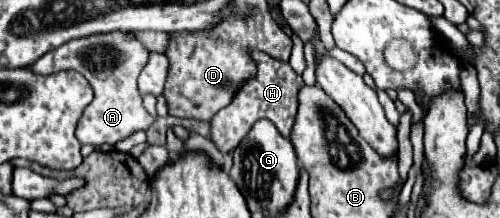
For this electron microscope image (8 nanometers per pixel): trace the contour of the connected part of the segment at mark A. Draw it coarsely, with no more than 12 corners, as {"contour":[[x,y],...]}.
{"contour":[[132,33],[72,39],[28,69],[82,73],[94,87],[76,139],[102,145],[148,129]]}

